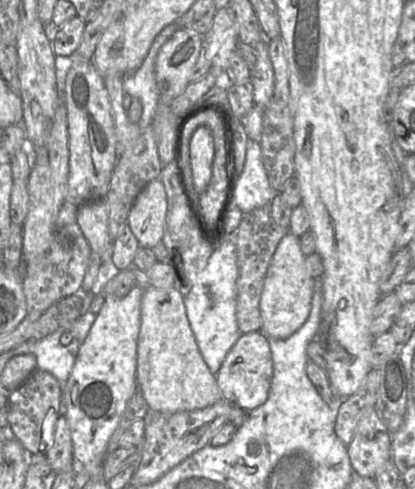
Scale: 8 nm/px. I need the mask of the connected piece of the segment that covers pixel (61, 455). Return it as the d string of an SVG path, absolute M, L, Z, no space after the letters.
M64 414L57 418L52 442L45 455L55 473L74 471L71 434Z

